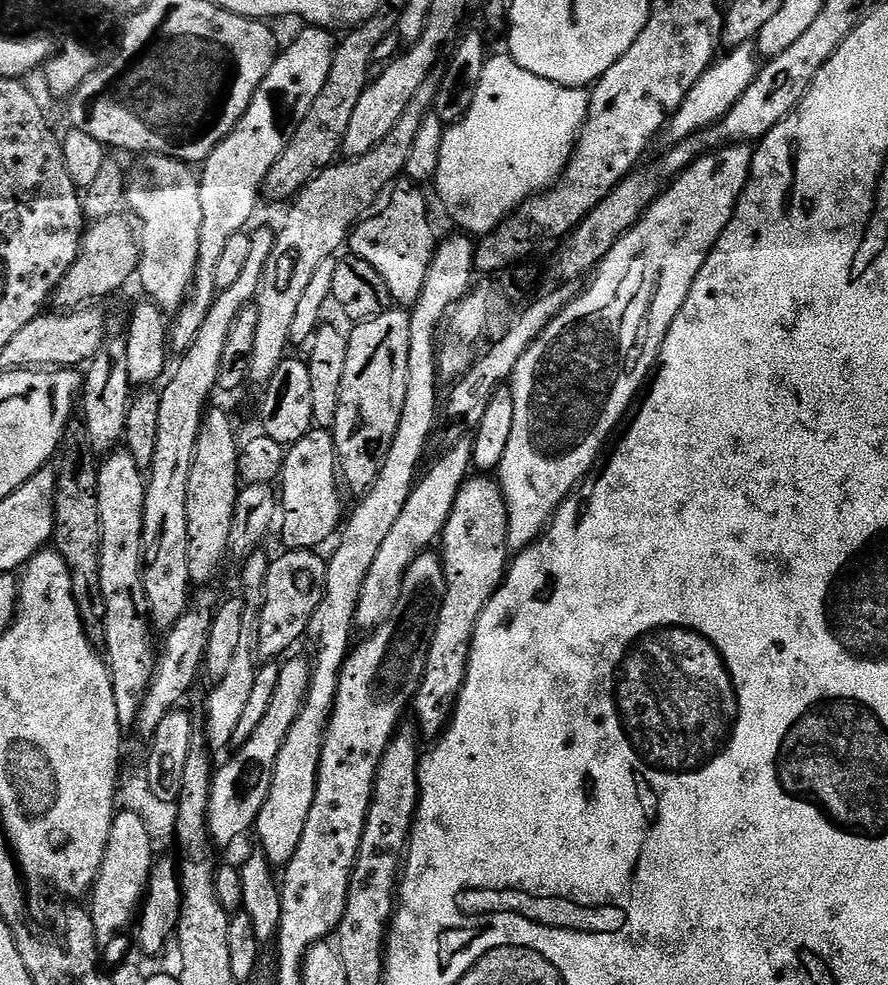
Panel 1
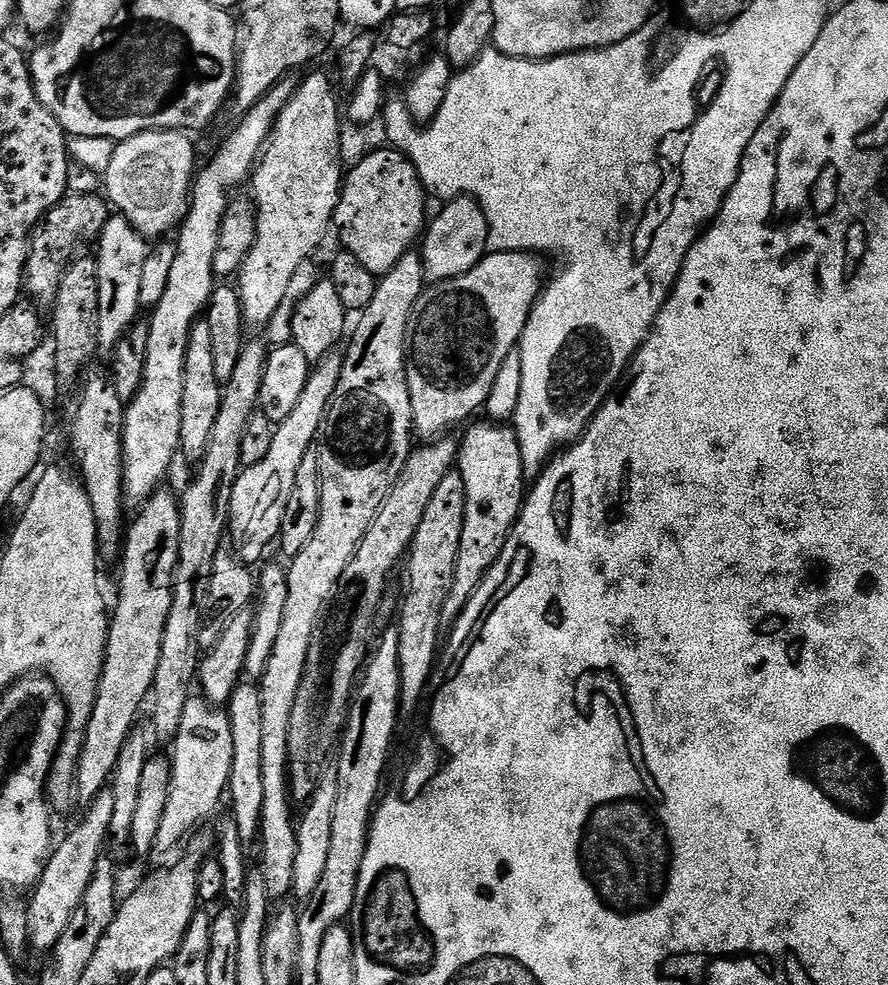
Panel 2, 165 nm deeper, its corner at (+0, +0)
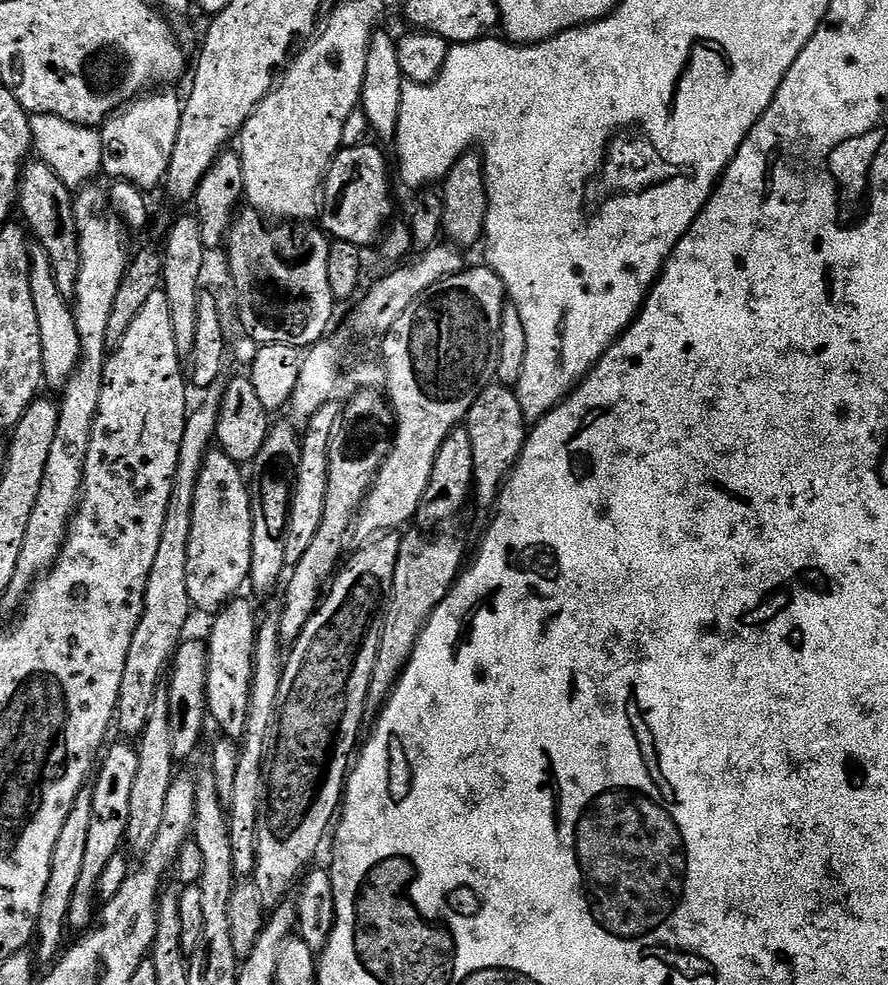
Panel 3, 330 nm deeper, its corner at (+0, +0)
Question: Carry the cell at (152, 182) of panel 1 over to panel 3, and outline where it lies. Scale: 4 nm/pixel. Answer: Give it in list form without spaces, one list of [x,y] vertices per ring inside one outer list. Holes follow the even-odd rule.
[[[156,90],[141,95],[112,113],[99,129],[103,175],[128,180],[145,190],[156,188],[159,184],[161,187],[168,174],[170,154],[174,154],[174,142],[178,142],[178,126],[182,122],[183,109],[181,97],[176,97],[172,90]]]

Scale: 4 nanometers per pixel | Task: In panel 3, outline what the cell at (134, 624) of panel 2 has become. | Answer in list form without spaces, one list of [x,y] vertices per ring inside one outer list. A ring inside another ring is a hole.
[[[85,786],[78,794],[70,814],[66,814],[66,822],[58,834],[58,842],[54,846],[54,854],[50,858],[50,878],[46,881],[46,894],[42,894],[42,910],[38,910],[38,922],[34,940],[34,956],[41,965],[51,965],[61,955],[65,945],[64,932],[68,928],[70,898],[78,886],[78,877],[82,874],[82,861],[86,854],[86,837],[90,830],[90,806],[92,805],[92,789]]]

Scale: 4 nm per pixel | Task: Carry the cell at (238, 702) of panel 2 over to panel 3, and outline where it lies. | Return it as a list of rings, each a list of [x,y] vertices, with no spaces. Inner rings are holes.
[[[233,598],[211,617],[212,633],[206,636],[208,669],[206,670],[207,715],[221,728],[227,739],[238,742],[246,728],[246,714],[250,712],[252,666],[256,649],[258,619],[248,600]]]

